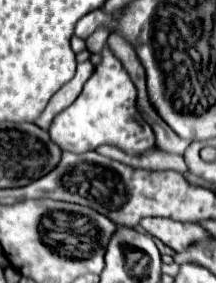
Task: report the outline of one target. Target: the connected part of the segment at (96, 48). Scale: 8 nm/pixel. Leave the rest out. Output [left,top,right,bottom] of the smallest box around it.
[86,27,110,53]

